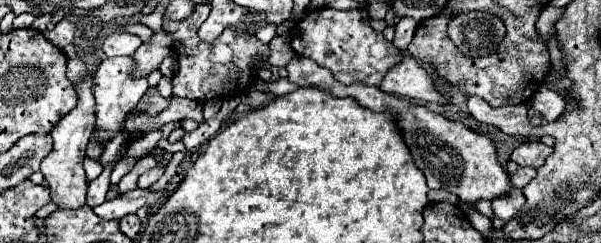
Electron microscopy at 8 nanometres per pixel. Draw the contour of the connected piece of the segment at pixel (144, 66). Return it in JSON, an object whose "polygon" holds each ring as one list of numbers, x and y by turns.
{"polygon":[[166,30,154,32,154,38,150,44,142,44,136,54,132,56,136,62,136,68,132,70,134,78,142,78,148,76,152,70,156,70,160,66,160,62,172,52,172,40,170,34]]}

